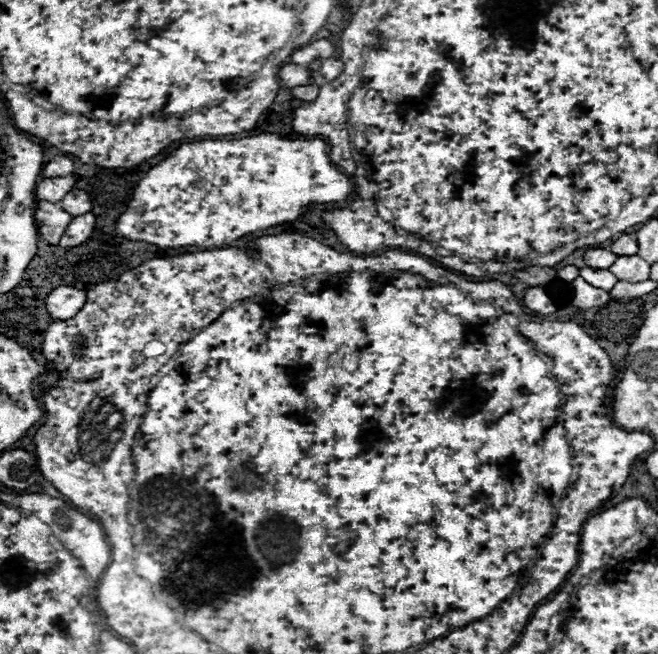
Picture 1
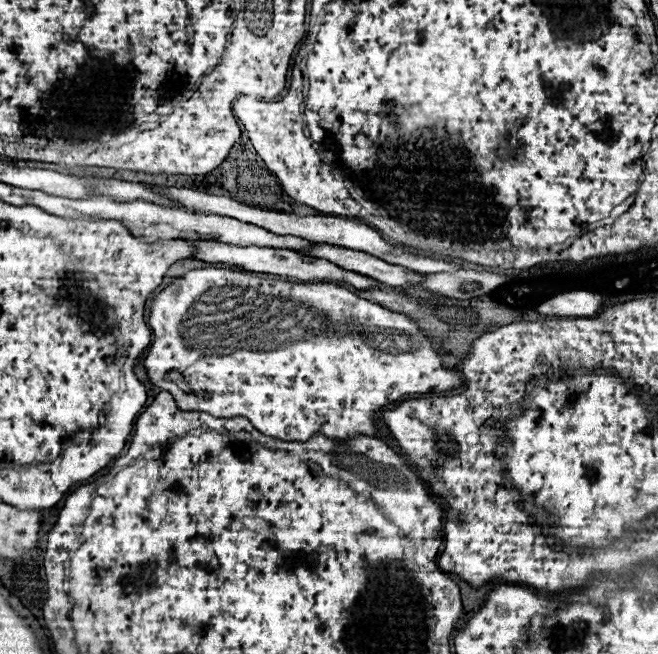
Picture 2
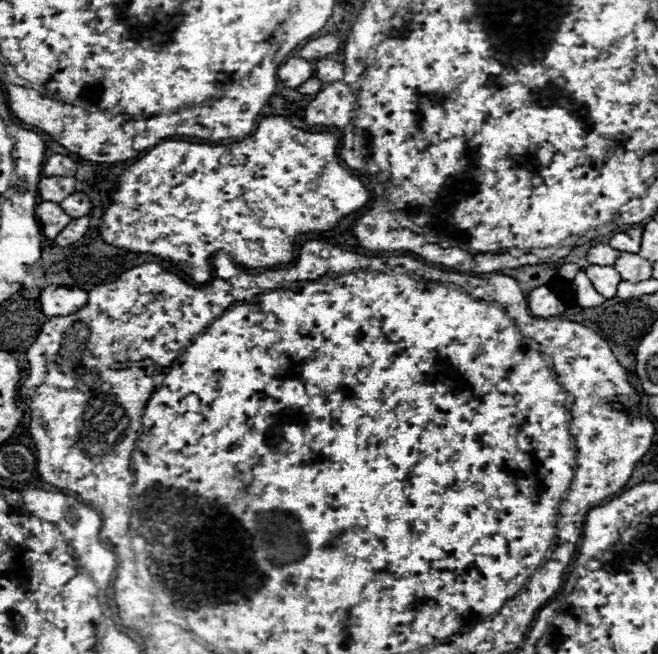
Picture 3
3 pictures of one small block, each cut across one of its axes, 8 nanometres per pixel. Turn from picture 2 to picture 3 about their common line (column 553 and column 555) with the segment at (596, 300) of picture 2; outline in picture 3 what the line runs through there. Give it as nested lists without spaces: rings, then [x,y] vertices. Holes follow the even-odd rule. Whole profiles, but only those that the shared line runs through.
[[[532,290],[528,296],[528,308],[534,316],[556,316],[564,312],[564,304],[550,290]]]

